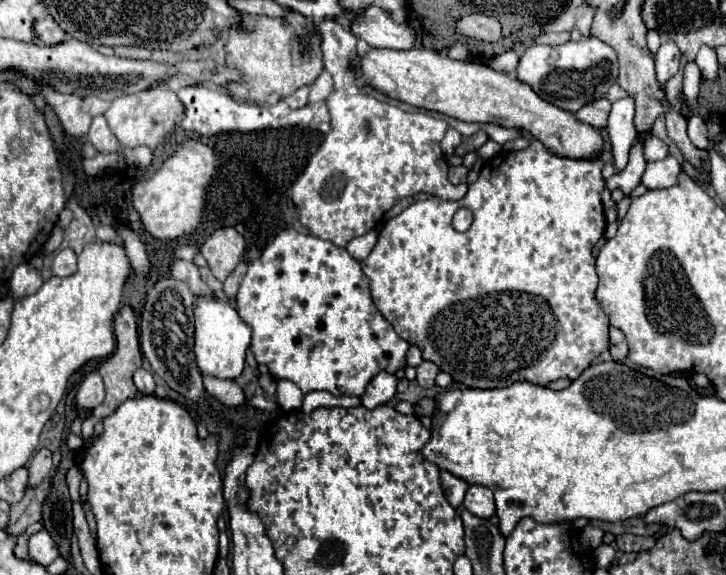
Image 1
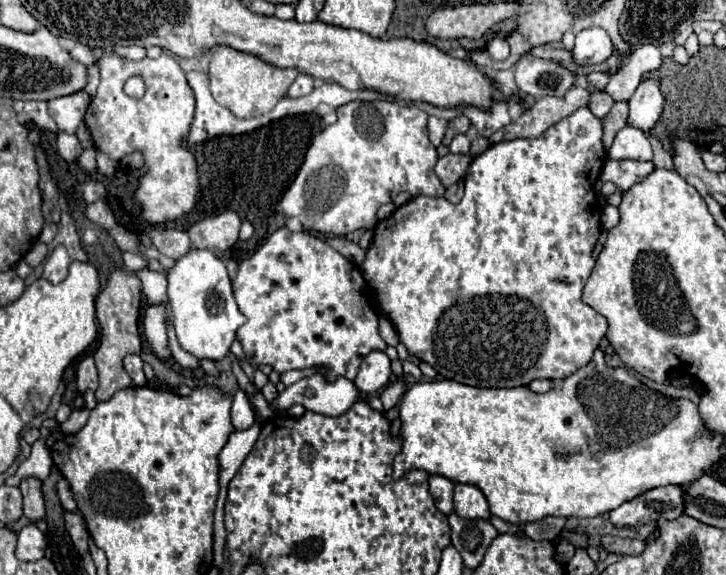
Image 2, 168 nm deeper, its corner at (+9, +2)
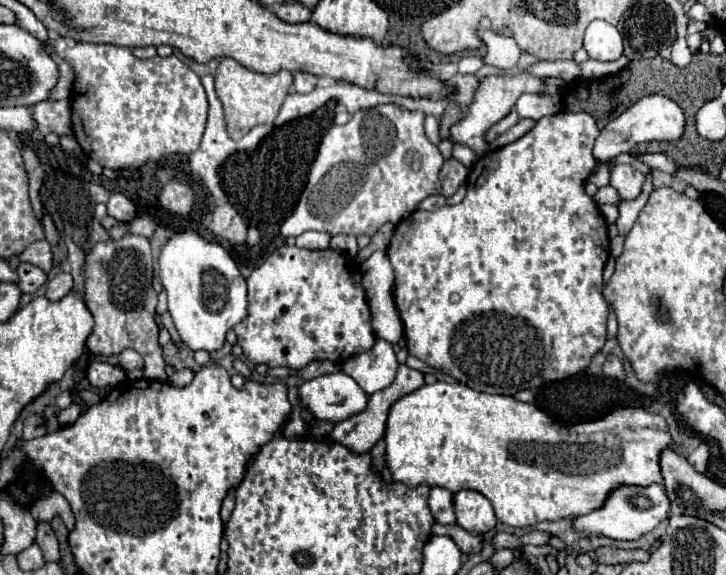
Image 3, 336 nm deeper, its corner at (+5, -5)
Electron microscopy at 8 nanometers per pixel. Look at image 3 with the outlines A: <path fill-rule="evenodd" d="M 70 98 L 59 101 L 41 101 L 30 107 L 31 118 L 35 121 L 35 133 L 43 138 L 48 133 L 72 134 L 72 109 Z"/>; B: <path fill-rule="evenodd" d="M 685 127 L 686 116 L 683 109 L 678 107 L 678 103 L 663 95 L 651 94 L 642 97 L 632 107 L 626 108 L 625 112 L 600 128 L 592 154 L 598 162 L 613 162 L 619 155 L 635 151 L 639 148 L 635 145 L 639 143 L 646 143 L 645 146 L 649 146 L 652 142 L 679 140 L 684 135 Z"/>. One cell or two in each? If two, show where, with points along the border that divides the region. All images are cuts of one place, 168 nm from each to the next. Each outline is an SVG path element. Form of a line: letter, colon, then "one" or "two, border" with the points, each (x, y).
A: one
B: one

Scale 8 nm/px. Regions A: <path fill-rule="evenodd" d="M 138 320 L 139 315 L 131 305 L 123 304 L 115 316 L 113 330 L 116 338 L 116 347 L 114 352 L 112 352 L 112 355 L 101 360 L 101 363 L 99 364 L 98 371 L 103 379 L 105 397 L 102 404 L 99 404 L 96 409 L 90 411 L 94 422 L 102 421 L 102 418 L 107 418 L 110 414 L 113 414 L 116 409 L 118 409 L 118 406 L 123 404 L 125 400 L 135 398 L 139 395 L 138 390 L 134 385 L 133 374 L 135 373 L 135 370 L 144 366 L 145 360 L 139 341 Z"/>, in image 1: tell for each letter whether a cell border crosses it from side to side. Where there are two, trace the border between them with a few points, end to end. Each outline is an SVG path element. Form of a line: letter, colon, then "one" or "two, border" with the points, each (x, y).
A: one

